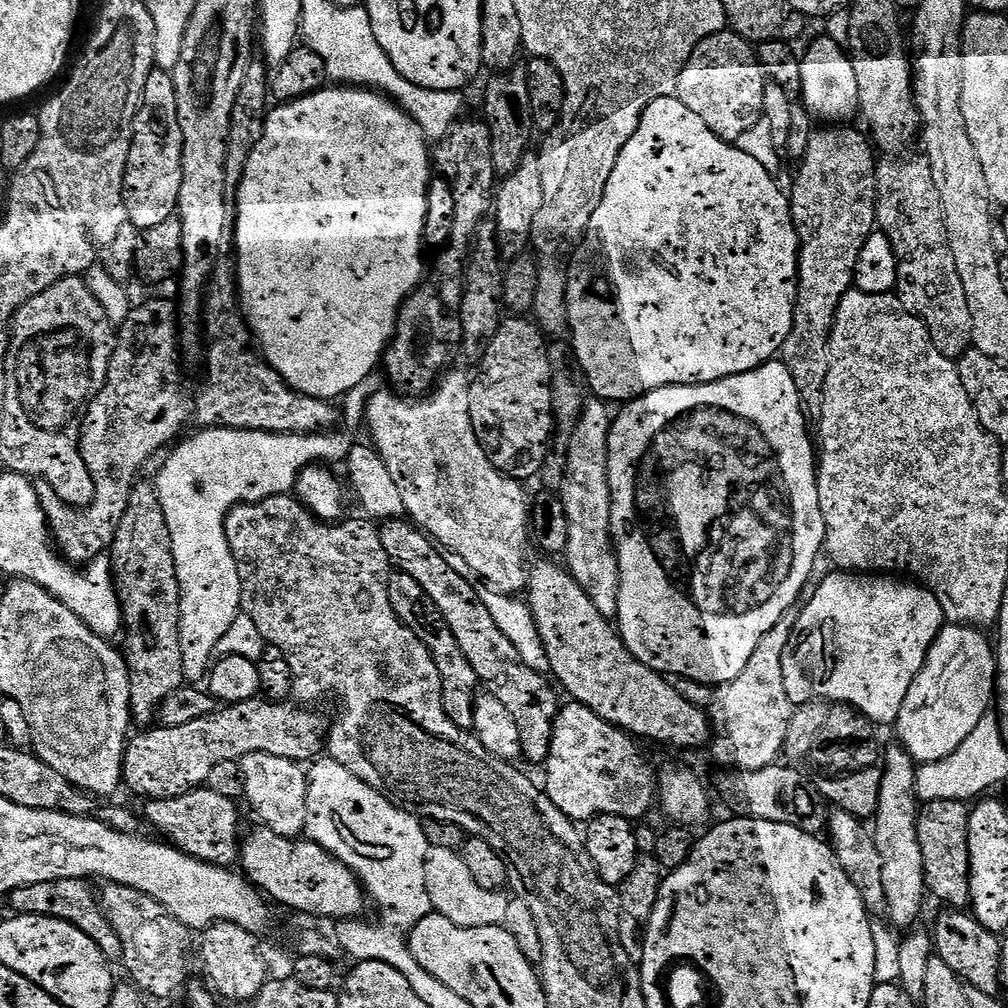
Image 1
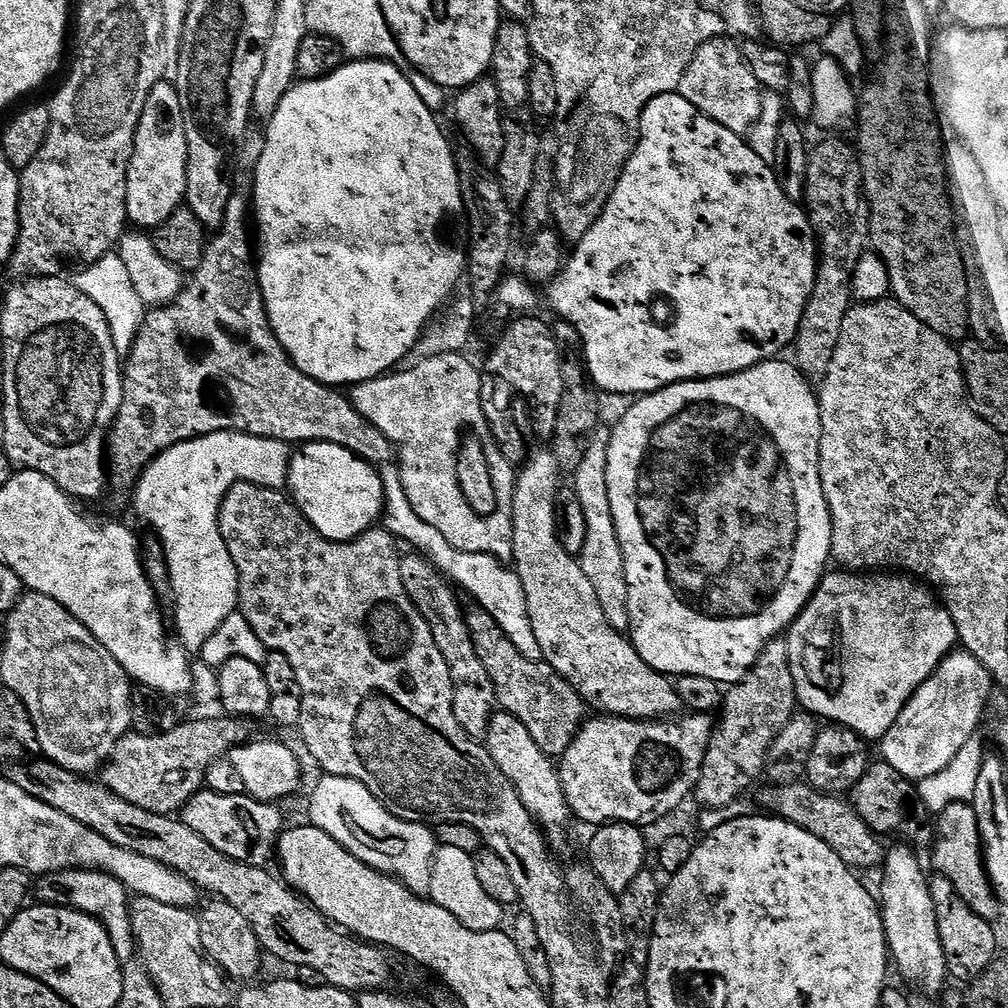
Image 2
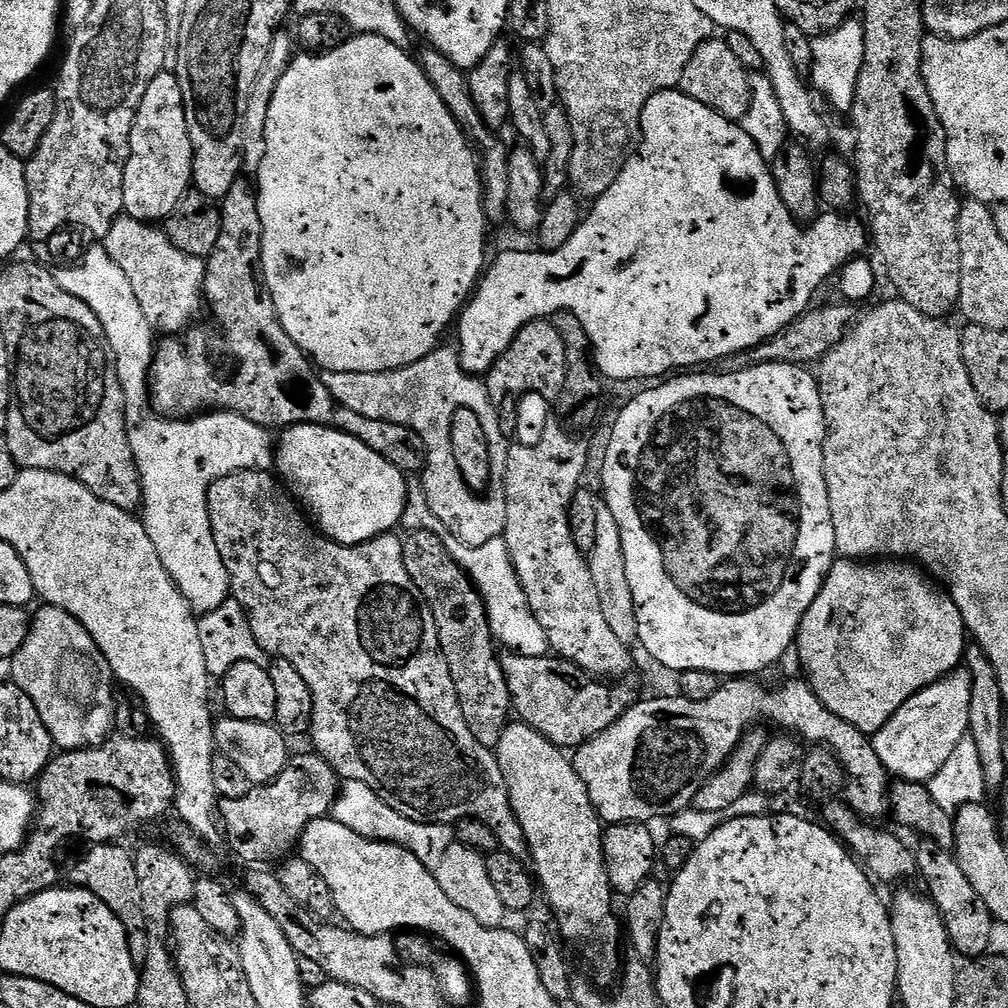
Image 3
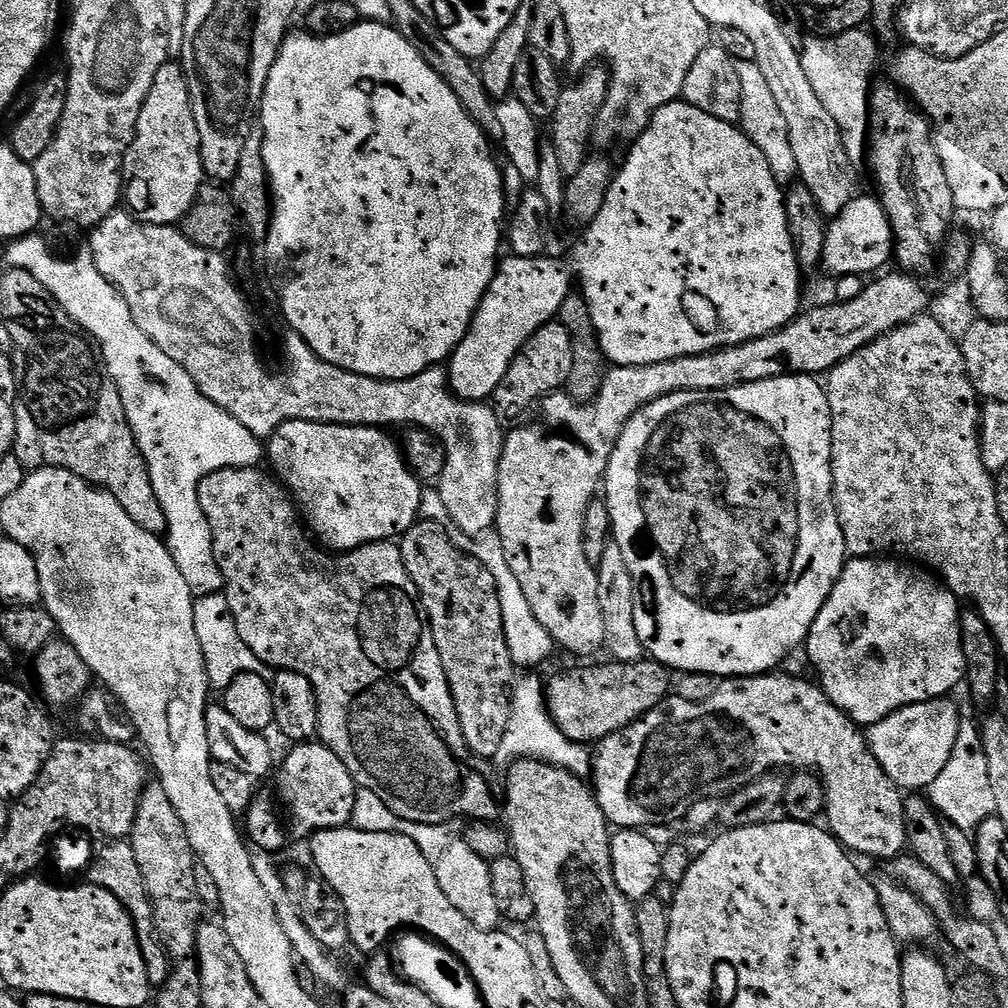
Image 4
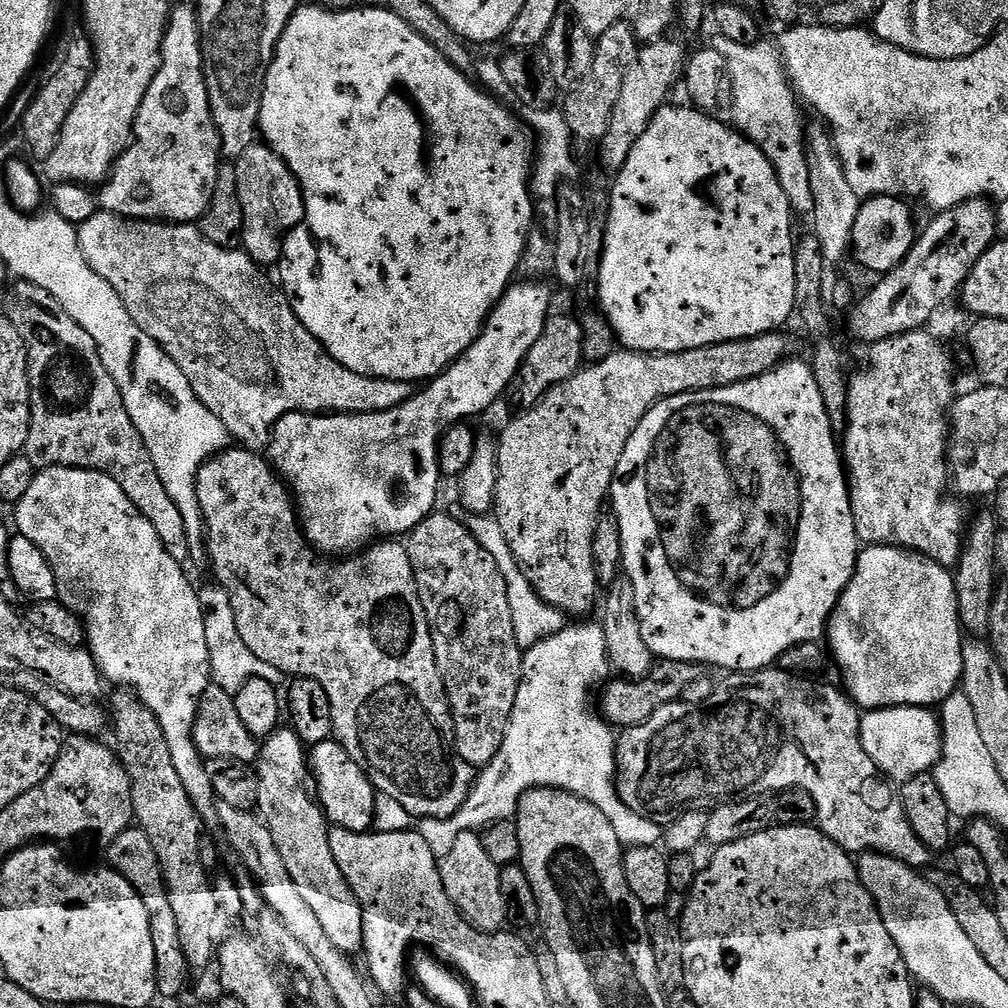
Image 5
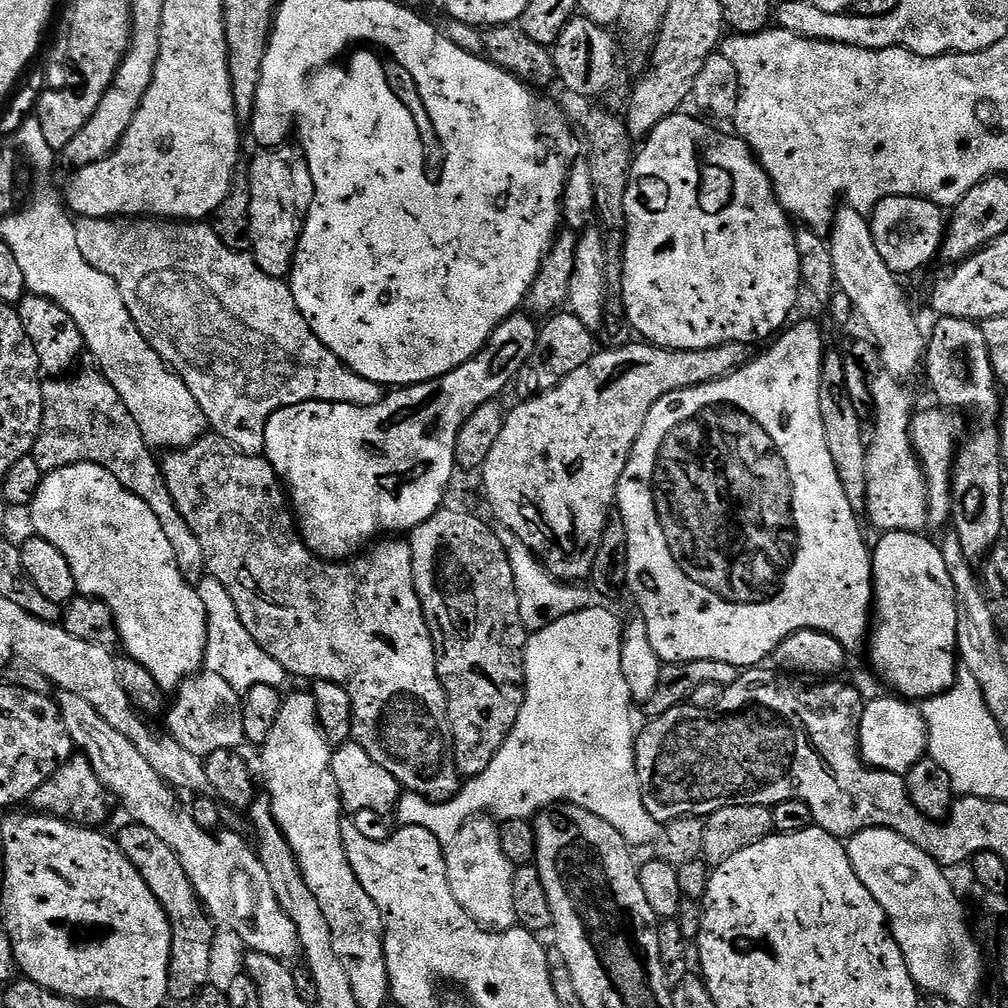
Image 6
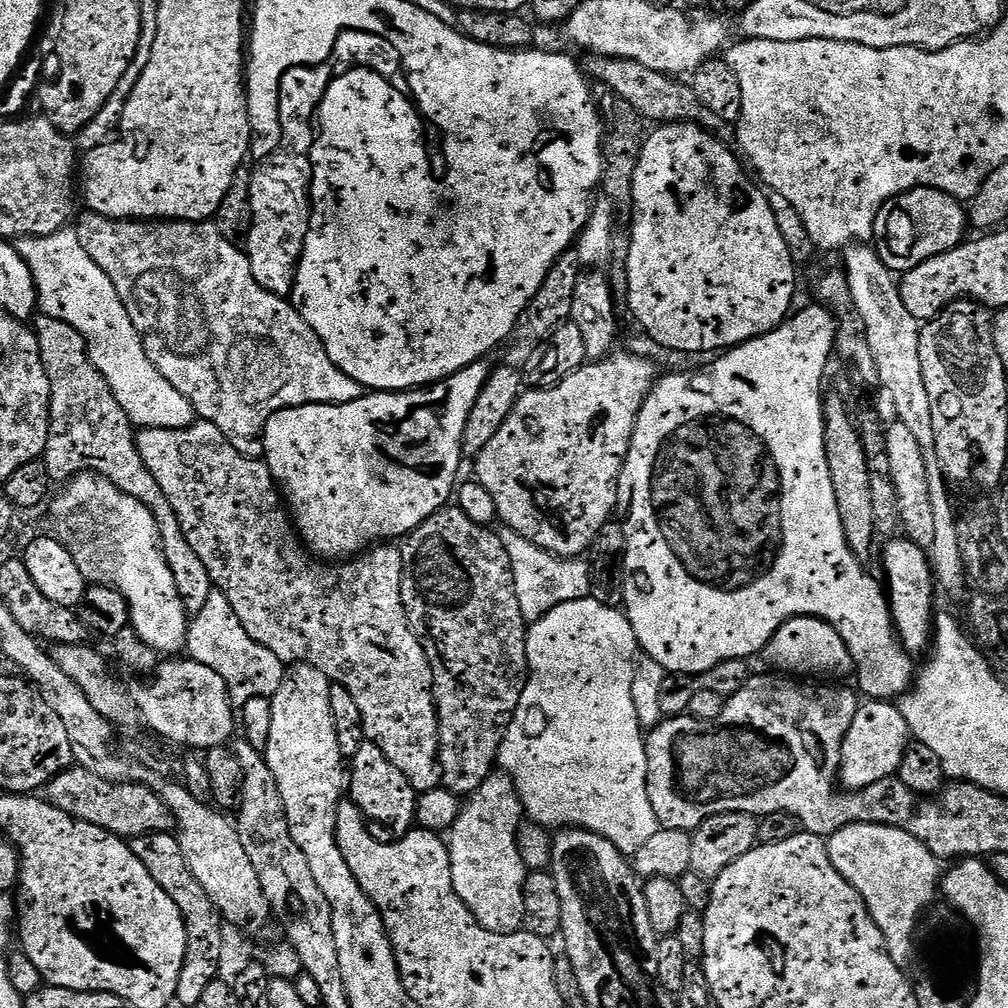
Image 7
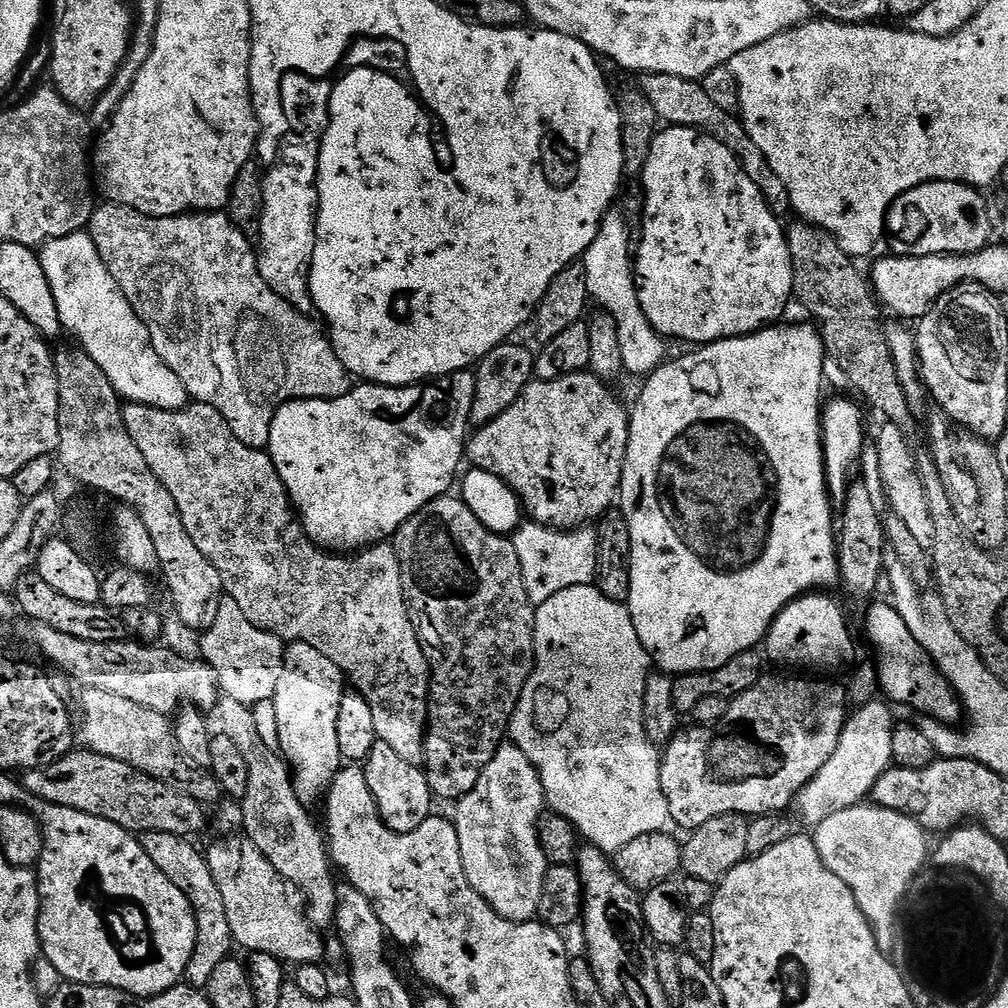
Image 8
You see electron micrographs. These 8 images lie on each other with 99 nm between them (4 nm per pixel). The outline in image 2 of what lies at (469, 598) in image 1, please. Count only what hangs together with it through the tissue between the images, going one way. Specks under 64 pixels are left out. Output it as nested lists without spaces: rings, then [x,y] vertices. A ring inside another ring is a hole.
[[[469,607],[466,619],[474,650],[478,650],[478,658],[482,658],[482,666],[486,666],[490,682],[494,682],[497,705],[530,730],[530,738],[538,742],[538,747],[546,755],[553,758],[563,756],[586,719],[586,705],[578,690],[574,690],[574,686],[570,686],[570,682],[566,682],[566,678],[545,664],[543,659],[531,660],[519,652],[485,608]]]

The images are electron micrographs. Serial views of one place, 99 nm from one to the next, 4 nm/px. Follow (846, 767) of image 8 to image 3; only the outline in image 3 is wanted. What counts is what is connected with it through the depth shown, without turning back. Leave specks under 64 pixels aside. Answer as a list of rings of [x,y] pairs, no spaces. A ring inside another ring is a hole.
[[[957,670],[937,684],[924,688],[913,700],[907,700],[892,715],[892,720],[886,722],[883,730],[871,737],[884,769],[893,777],[908,780],[911,784],[932,780],[942,766],[946,766],[950,754],[958,750],[958,742],[968,736],[971,694],[970,674],[967,670]]]

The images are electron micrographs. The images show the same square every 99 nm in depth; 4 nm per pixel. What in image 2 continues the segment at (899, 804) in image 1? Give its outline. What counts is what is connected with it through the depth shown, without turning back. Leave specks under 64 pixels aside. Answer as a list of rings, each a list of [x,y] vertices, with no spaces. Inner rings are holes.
[[[887,849],[882,865],[884,877],[880,880],[878,903],[880,916],[884,920],[884,933],[888,939],[891,963],[900,971],[908,984],[916,987],[917,993],[929,998],[939,997],[944,983],[950,979],[946,954],[942,950],[942,938],[938,938],[938,918],[934,898],[930,898],[929,873],[924,873],[920,860],[913,849]]]

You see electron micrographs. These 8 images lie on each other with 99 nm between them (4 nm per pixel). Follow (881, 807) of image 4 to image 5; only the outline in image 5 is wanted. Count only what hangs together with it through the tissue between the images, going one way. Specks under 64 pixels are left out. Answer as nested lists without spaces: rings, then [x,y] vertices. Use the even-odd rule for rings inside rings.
[[[783,670],[735,673],[726,679],[713,689],[706,703],[667,704],[646,722],[619,733],[616,788],[620,792],[620,801],[631,812],[667,826],[675,817],[709,813],[713,808],[747,797],[753,790],[755,795],[770,796],[801,788],[814,798],[816,824],[820,831],[845,852],[878,852],[917,870],[929,867],[927,864],[934,859],[934,853],[918,834],[914,834],[902,810],[897,789],[881,773],[870,754],[866,754],[860,737],[861,709],[843,687],[812,685],[808,681],[811,679]]]

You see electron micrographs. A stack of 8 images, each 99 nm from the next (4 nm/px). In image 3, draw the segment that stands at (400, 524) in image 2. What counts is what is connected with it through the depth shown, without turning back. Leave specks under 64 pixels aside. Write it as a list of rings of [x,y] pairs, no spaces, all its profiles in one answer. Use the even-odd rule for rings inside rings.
[[[412,486],[408,489],[408,501],[404,507],[403,527],[408,532],[429,532],[439,538],[448,548],[448,552],[454,558],[454,562],[461,570],[467,572],[480,593],[482,602],[486,606],[486,614],[490,622],[490,630],[493,637],[501,645],[505,644],[508,652],[516,652],[519,656],[546,656],[549,655],[546,630],[538,626],[538,618],[530,610],[530,602],[526,602],[526,590],[522,590],[522,582],[512,565],[512,559],[503,539],[491,540],[482,546],[469,548],[460,543],[458,537],[450,534],[438,518],[434,518],[434,510],[426,502],[426,494],[423,487]]]

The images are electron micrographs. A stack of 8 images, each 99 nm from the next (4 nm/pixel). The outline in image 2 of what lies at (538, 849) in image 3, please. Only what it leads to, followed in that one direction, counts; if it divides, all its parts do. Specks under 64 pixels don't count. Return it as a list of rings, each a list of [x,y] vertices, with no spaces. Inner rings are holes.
[[[497,710],[492,715],[486,747],[498,770],[502,770],[502,774],[506,774],[514,790],[518,790],[518,798],[522,798],[526,810],[530,810],[536,823],[546,833],[547,839],[553,845],[562,843],[564,827],[567,826],[568,820],[570,821],[570,809],[560,781],[557,761],[538,747],[538,742],[530,738],[530,730],[526,730],[526,726],[518,722],[518,718],[503,710]]]

